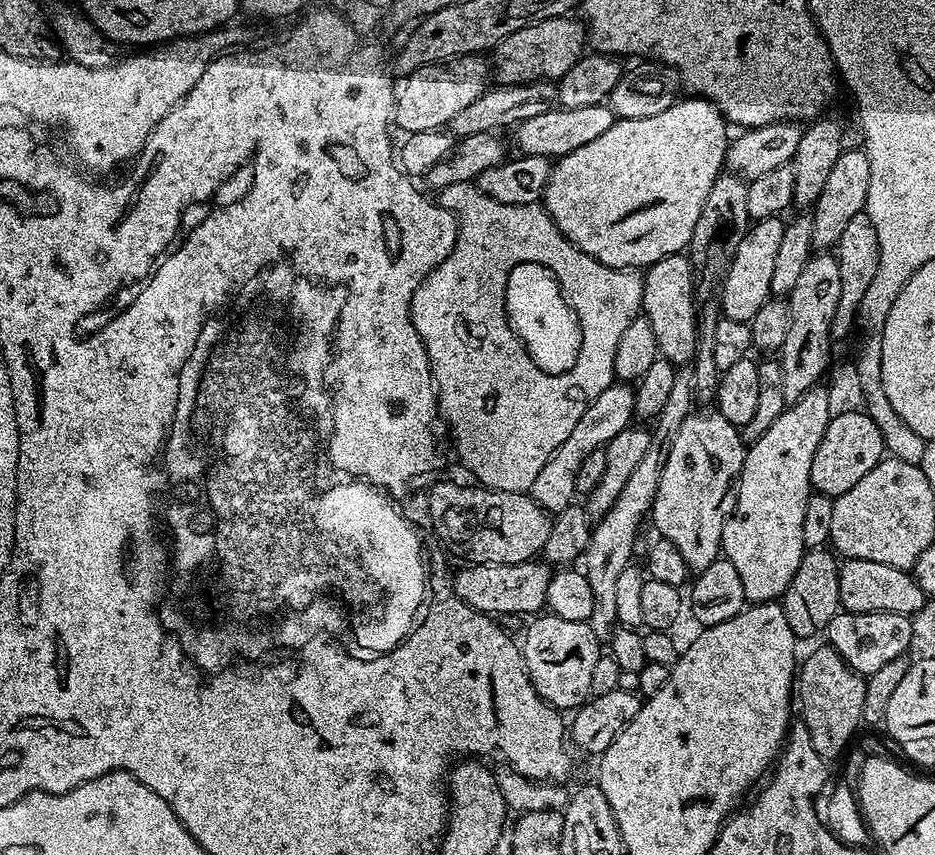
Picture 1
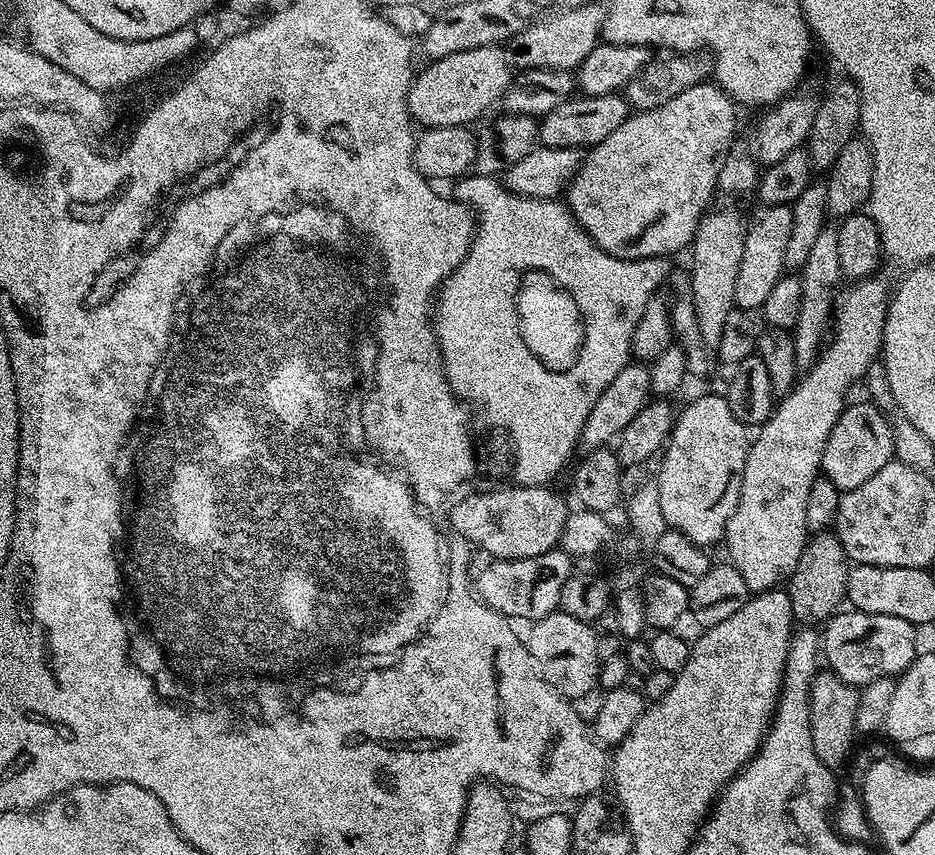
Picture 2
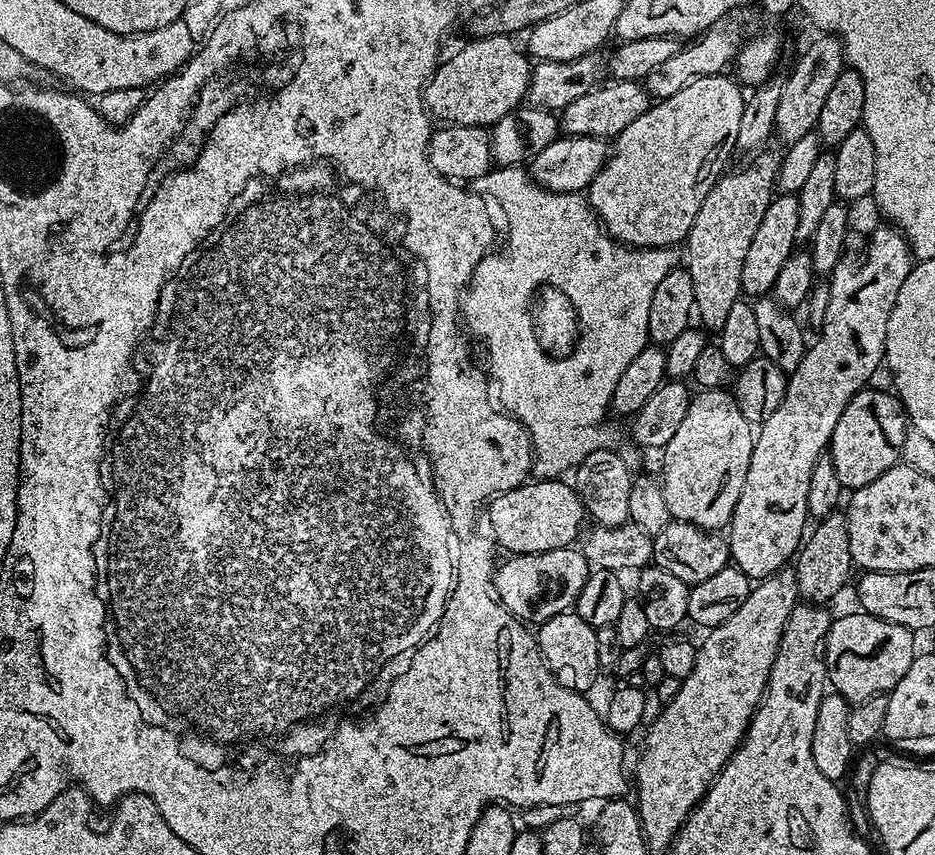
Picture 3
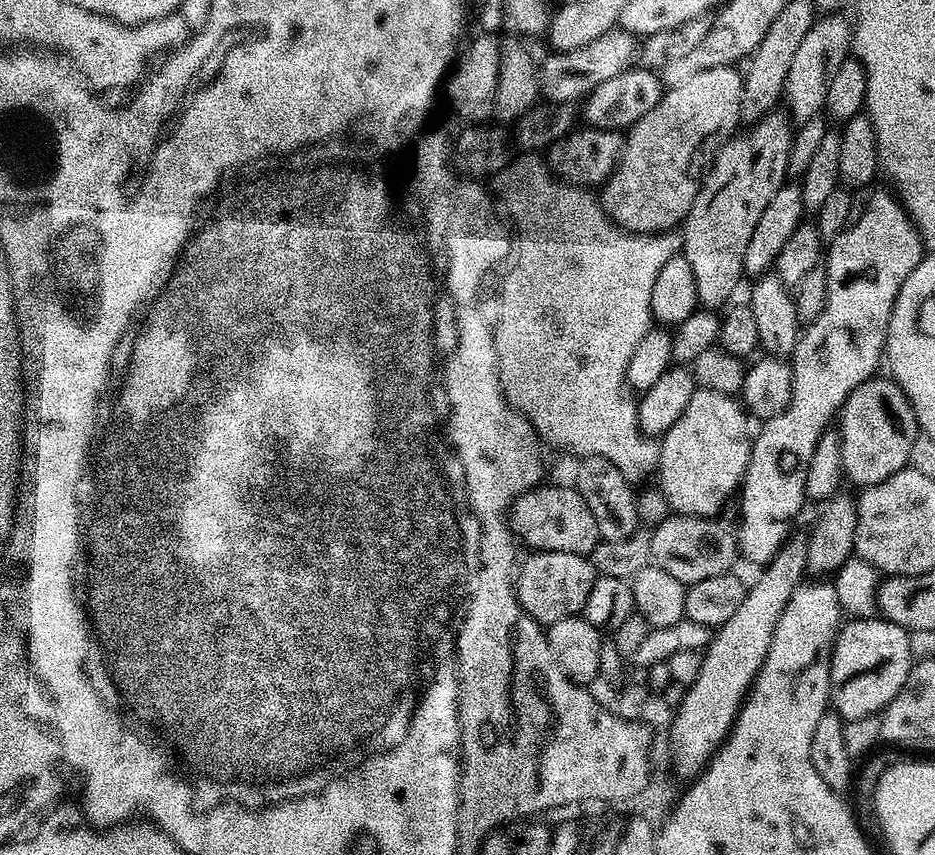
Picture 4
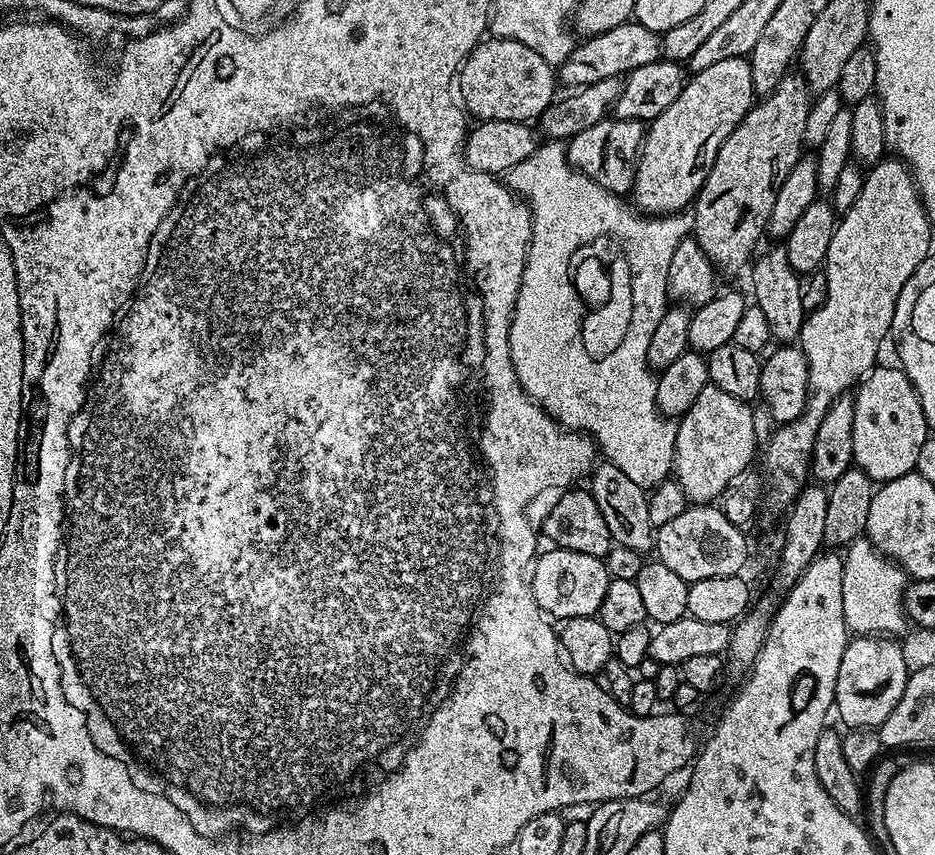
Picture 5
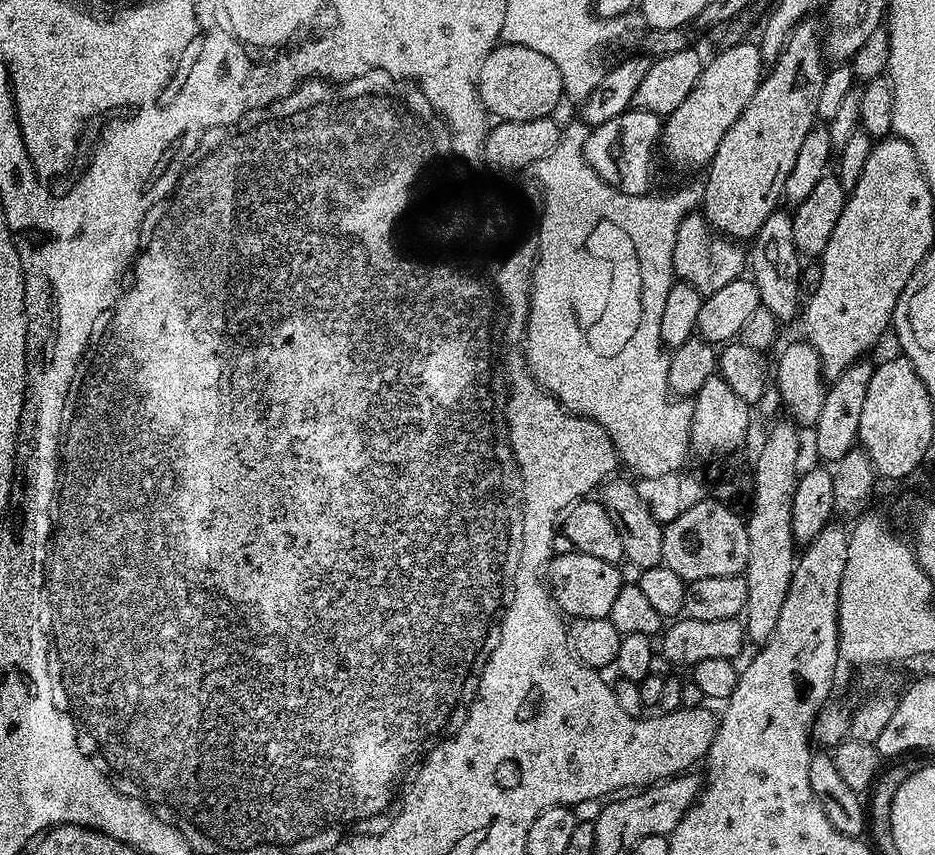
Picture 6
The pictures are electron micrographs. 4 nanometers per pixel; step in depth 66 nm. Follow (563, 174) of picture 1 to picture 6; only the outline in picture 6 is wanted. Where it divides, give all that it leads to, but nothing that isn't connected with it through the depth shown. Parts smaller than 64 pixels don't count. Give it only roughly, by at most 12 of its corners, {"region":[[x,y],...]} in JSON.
{"region":[[759,43],[732,44],[662,124],[662,156],[707,166],[754,98]]}

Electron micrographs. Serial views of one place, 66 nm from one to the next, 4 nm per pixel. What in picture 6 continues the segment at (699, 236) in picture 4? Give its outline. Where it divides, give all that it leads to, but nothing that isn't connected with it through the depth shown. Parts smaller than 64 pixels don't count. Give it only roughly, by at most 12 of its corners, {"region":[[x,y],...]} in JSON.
{"region":[[803,20],[707,164],[702,215],[748,242],[817,123],[826,57]]}

